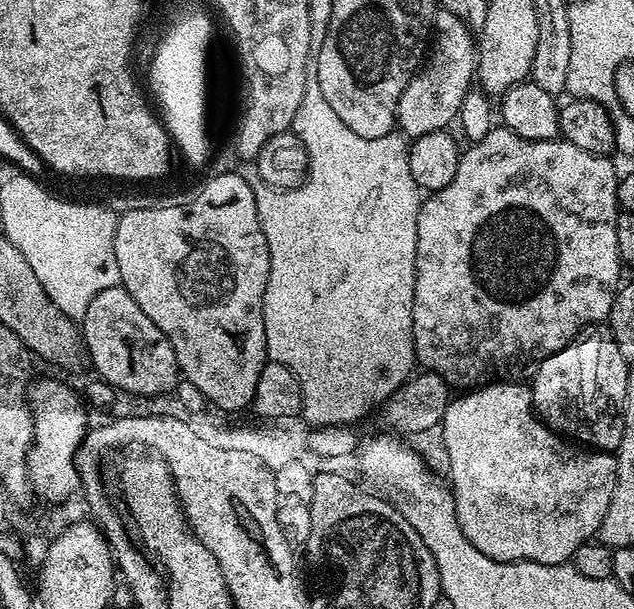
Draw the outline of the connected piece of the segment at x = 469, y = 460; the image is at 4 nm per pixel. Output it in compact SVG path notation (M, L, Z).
M497 381L480 385L477 389L463 391L449 403L441 422L443 433L443 449L447 452L447 465L451 468L449 484L451 494L455 496L455 514L461 531L465 531L465 539L481 551L481 555L489 555L494 561L532 561L542 565L565 565L572 560L575 552L583 544L596 536L605 519L605 511L609 511L609 503L613 499L613 491L617 483L618 456L611 451L592 451L575 443L568 443L558 433L548 429L535 415L535 404L531 402L531 391L526 384L513 381Z

